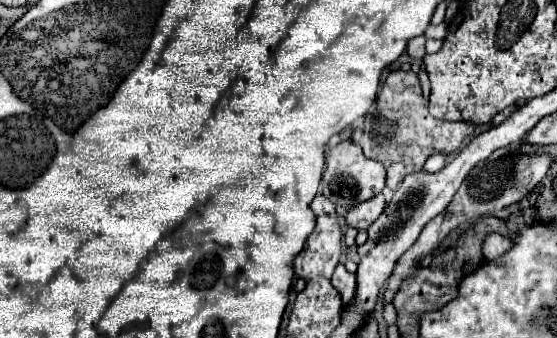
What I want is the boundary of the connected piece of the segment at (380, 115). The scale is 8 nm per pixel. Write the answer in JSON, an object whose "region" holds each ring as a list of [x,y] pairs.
{"region":[[[391,71],[375,111],[365,117],[363,129],[353,131],[353,141],[361,145],[367,157],[373,157],[385,165],[387,171],[387,187],[397,189],[401,181],[423,167],[423,163],[437,153],[453,153],[461,147],[461,143],[475,131],[473,123],[467,121],[439,121],[429,115],[419,79],[413,71]]]}

